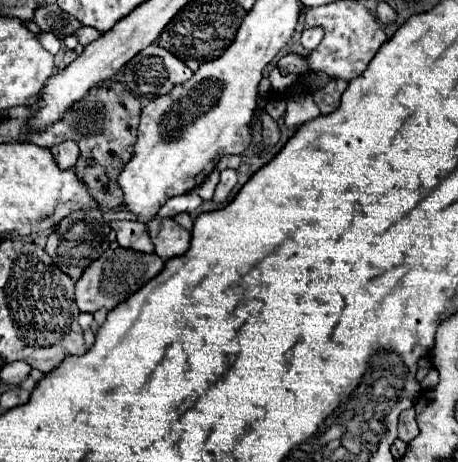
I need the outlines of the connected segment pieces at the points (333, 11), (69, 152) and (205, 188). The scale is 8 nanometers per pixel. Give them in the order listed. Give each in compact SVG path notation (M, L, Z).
M335 1L307 9L305 27L315 25L321 25L325 29L325 37L319 47L309 53L311 69L321 71L331 79L343 79L347 83L361 75L361 71L369 65L379 47L387 41L387 35L381 25L375 23L375 17L367 11L367 7L357 1Z
M63 141L61 145L53 145L51 153L55 155L59 167L73 167L79 157L79 147L75 141Z
M213 169L209 173L209 177L205 177L205 181L201 185L197 185L197 193L199 197L203 197L203 201L209 201L213 197L213 191L215 191L215 185L219 183L219 169Z

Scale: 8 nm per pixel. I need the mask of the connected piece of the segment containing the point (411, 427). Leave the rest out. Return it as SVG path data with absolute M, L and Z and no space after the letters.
M407 409L399 417L399 439L405 443L413 440L419 434L417 421L415 421L415 409Z

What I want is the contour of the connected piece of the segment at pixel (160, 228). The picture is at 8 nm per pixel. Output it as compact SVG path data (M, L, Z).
M155 217L147 225L149 225L151 241L155 245L155 253L163 261L177 257L177 255L183 255L189 249L191 233L185 227L181 227L175 219Z

